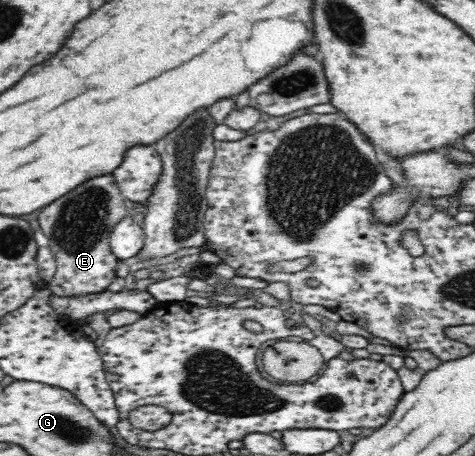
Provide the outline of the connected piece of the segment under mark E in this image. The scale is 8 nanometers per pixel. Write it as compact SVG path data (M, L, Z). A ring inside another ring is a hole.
M112 173L90 178L68 196L42 208L37 219L56 259L51 293L59 297L81 297L106 291L116 278L118 261L109 246L114 226L127 217L125 198Z

